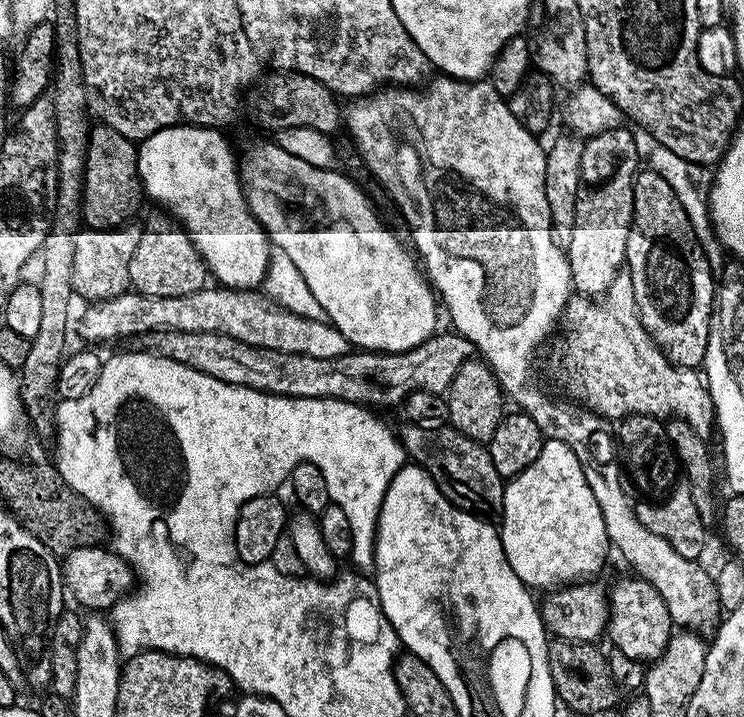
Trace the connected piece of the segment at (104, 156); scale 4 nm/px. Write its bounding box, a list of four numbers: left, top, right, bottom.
[82,123,144,229]

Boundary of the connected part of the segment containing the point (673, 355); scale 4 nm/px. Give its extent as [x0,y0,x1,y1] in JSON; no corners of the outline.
[625,170,718,369]

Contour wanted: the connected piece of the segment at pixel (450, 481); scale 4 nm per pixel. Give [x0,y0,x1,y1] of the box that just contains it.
[398,422,506,518]

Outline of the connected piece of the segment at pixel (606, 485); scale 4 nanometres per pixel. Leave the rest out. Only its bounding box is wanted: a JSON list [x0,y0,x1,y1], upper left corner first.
[586,470,722,633]

